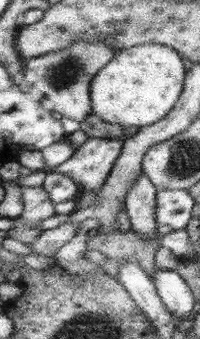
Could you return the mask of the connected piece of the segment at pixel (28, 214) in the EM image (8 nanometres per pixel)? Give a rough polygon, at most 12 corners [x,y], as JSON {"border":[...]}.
{"border":[[44,185],[22,188],[19,223],[36,228],[56,215]]}

